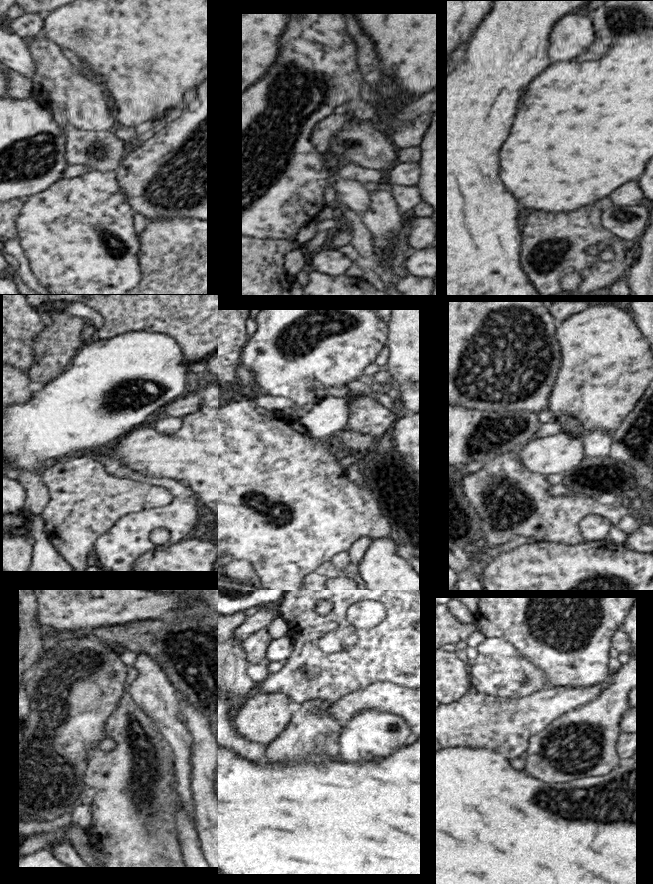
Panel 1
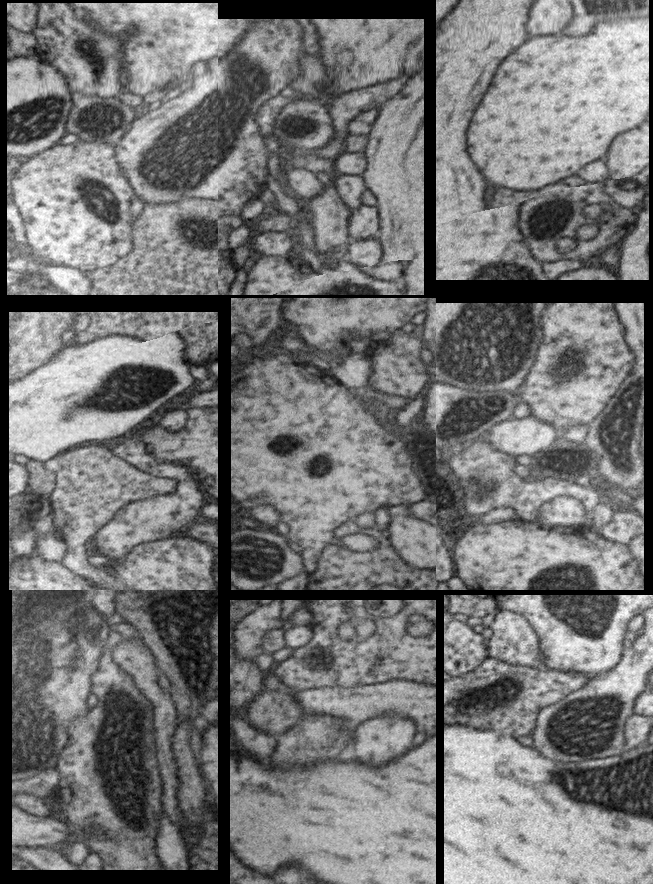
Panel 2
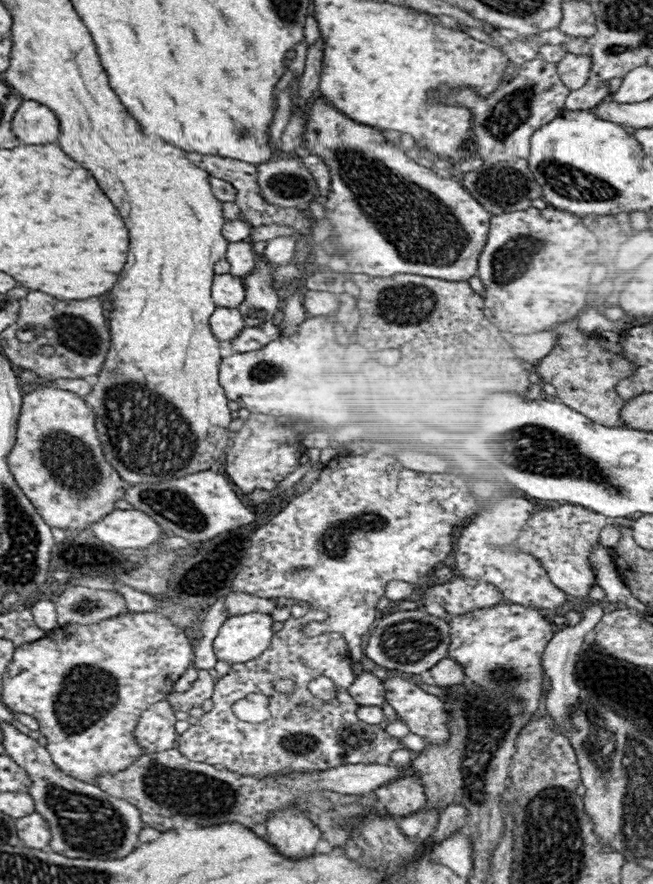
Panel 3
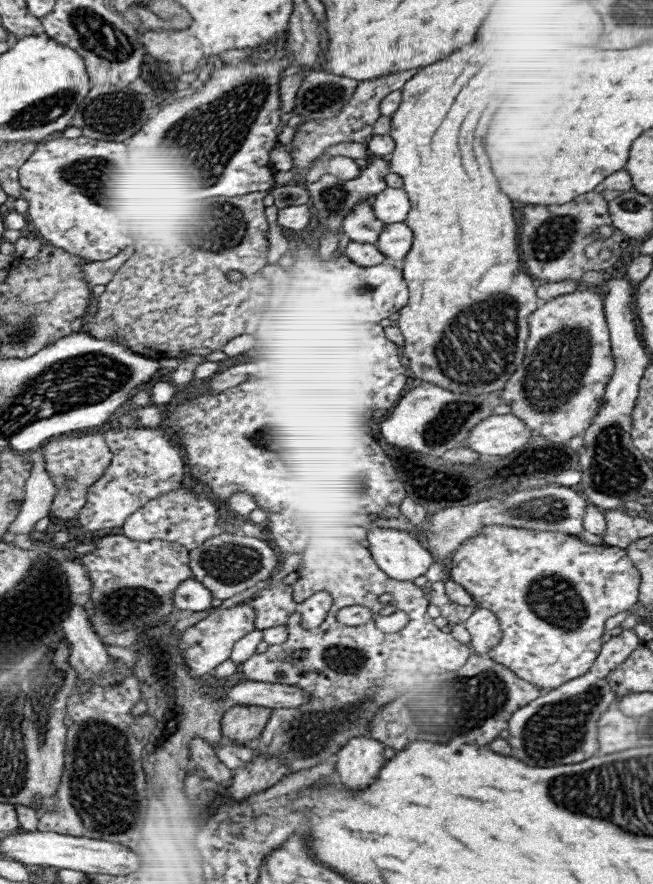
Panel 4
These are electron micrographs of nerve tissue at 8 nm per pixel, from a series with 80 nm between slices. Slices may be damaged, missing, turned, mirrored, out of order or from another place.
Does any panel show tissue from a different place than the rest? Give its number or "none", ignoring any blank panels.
none

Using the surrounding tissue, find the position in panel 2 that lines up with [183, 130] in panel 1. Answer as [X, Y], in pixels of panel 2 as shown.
[187, 103]

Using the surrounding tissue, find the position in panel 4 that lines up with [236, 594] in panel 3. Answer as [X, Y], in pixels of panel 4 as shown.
[399, 505]

